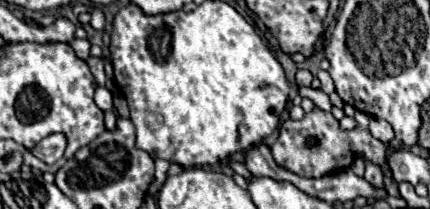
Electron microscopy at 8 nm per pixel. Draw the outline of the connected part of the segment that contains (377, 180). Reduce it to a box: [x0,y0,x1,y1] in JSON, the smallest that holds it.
[364,160,382,187]

